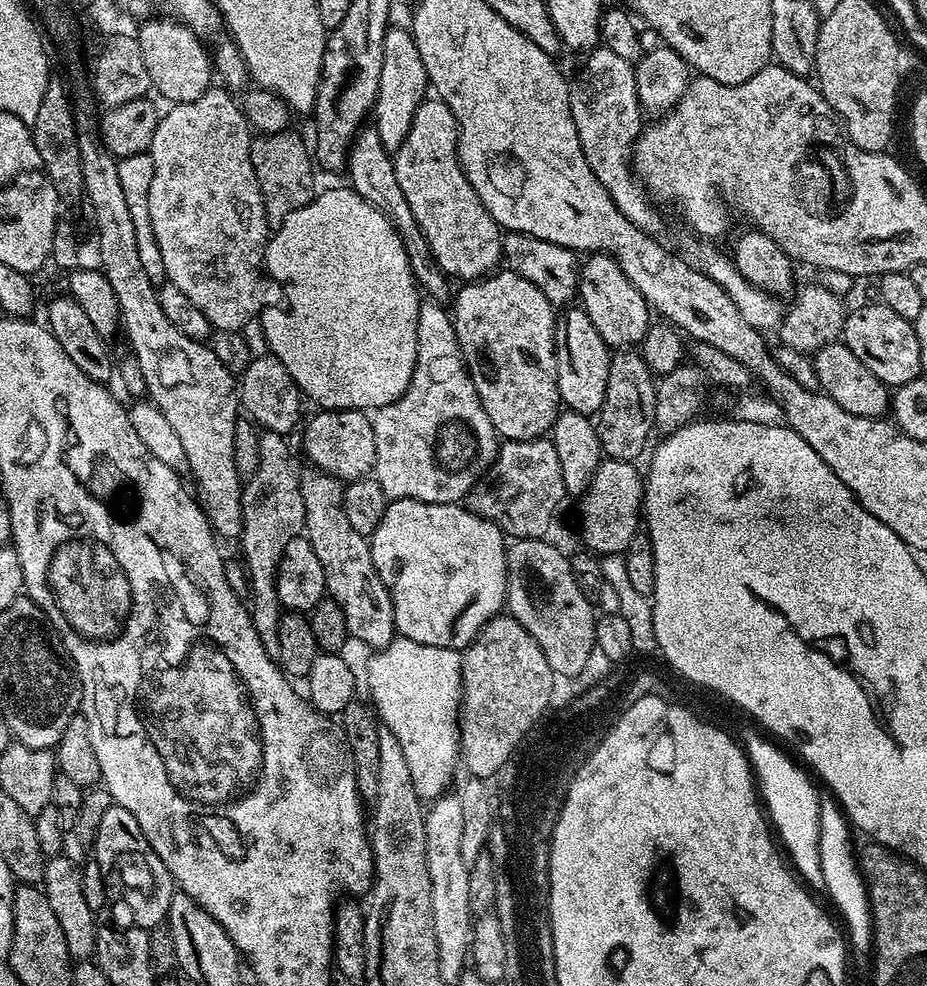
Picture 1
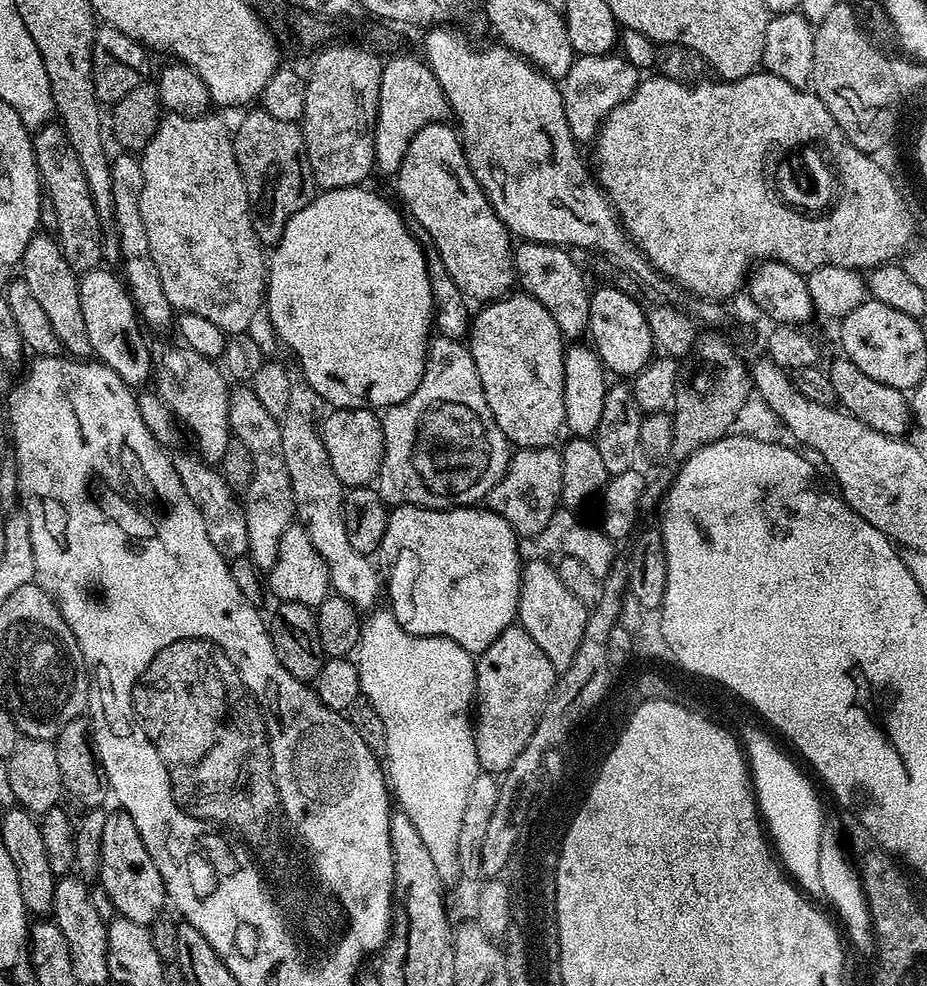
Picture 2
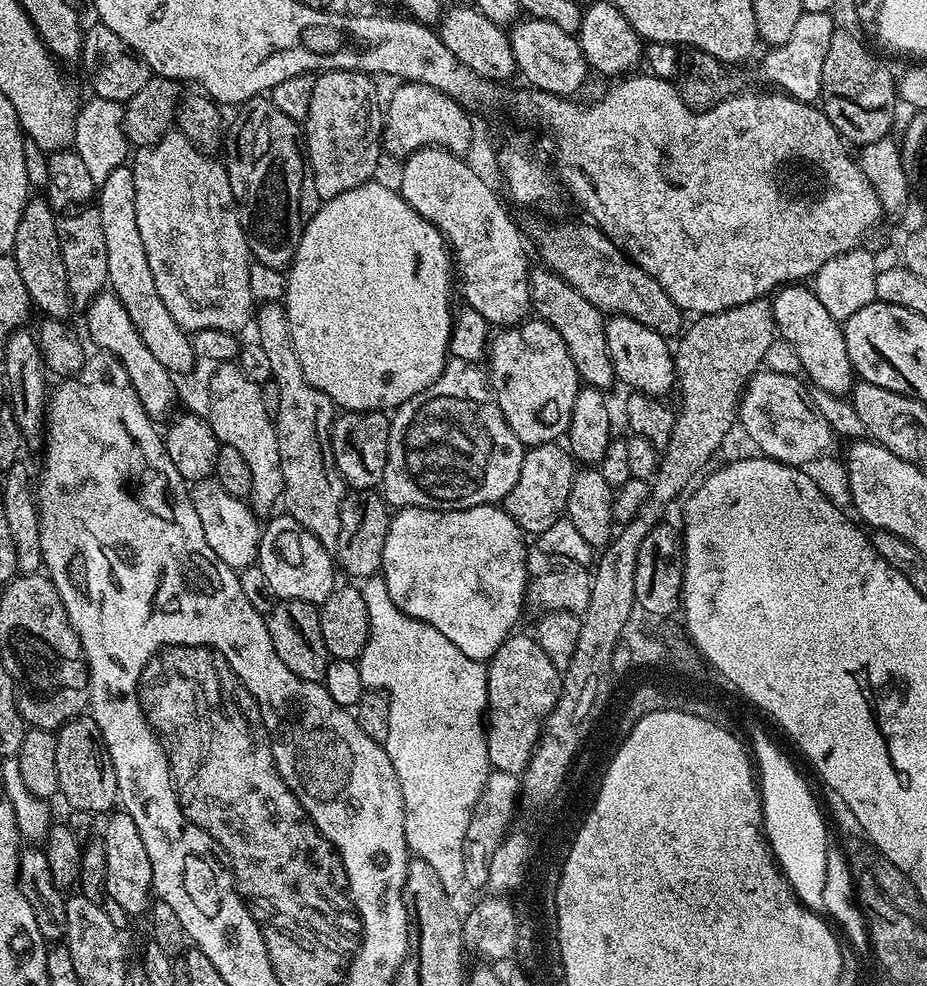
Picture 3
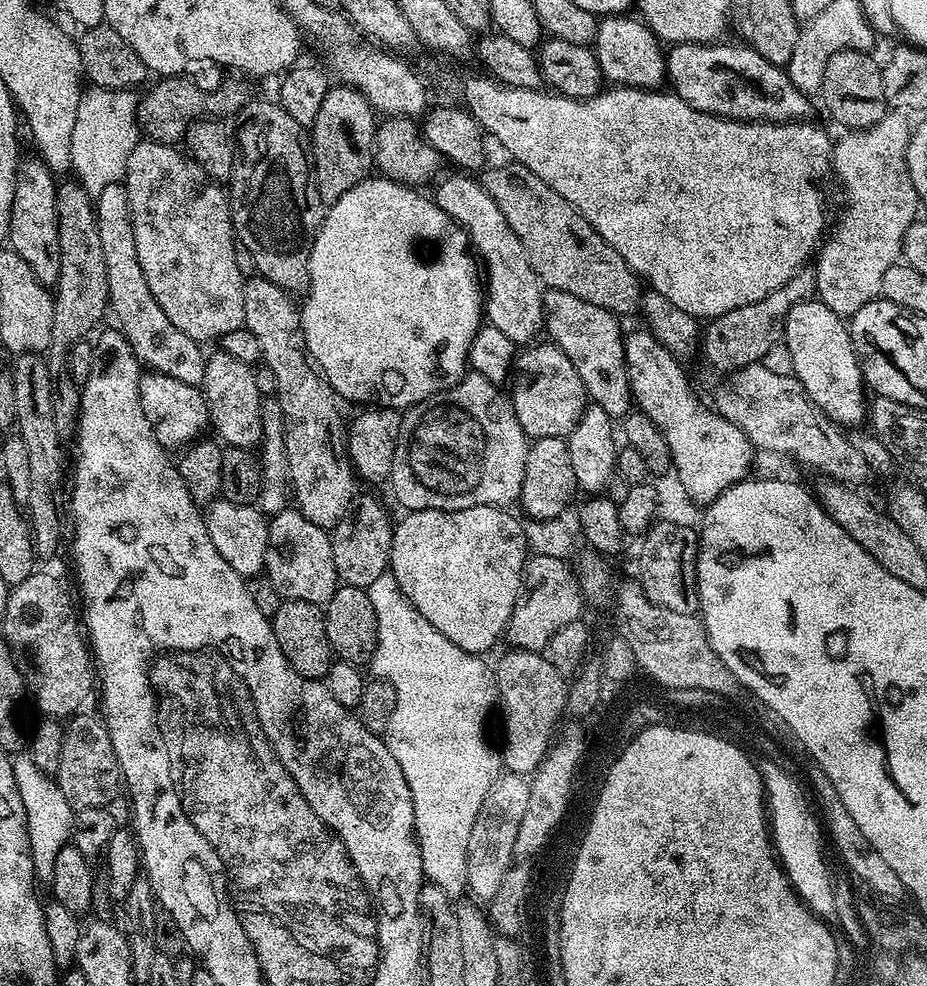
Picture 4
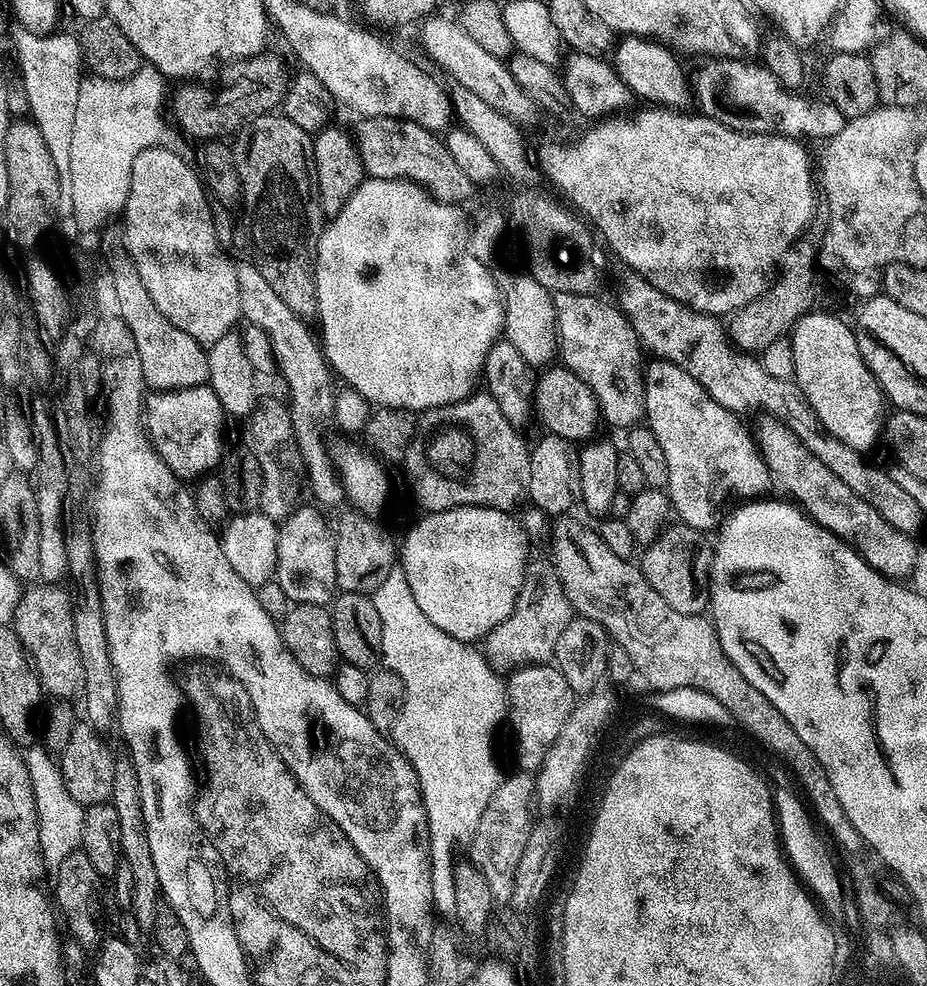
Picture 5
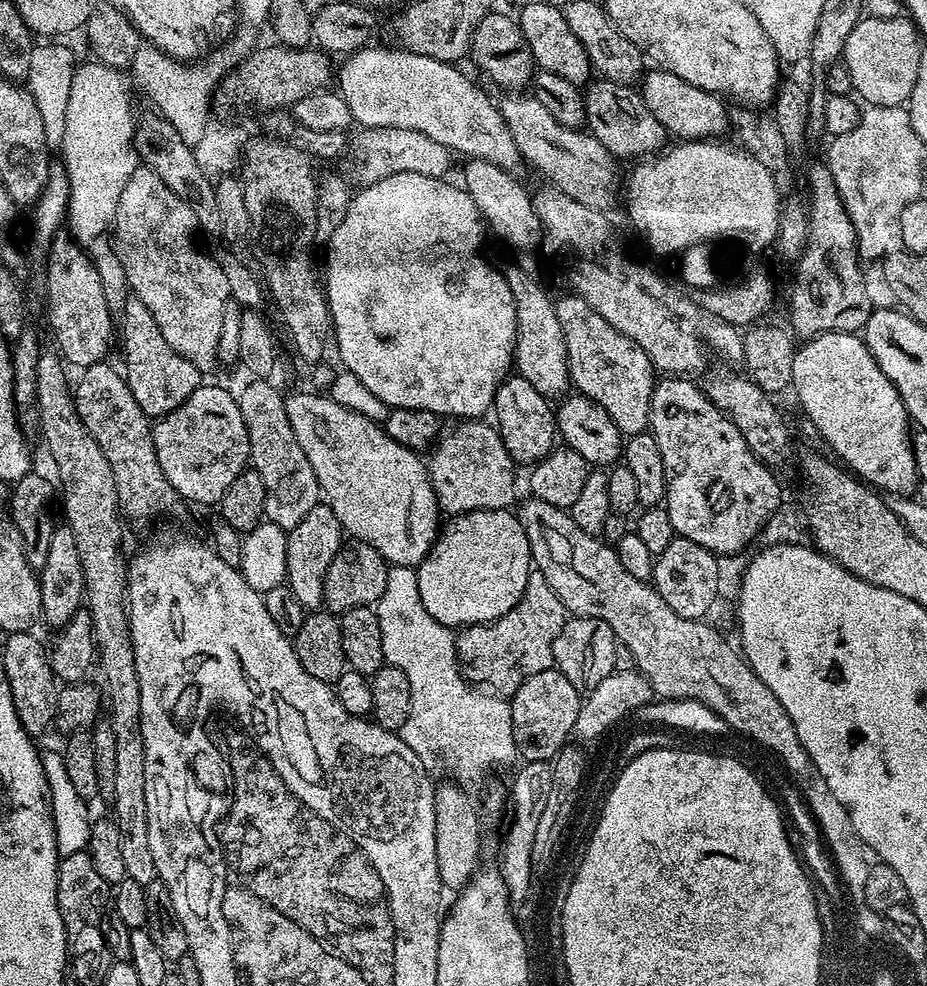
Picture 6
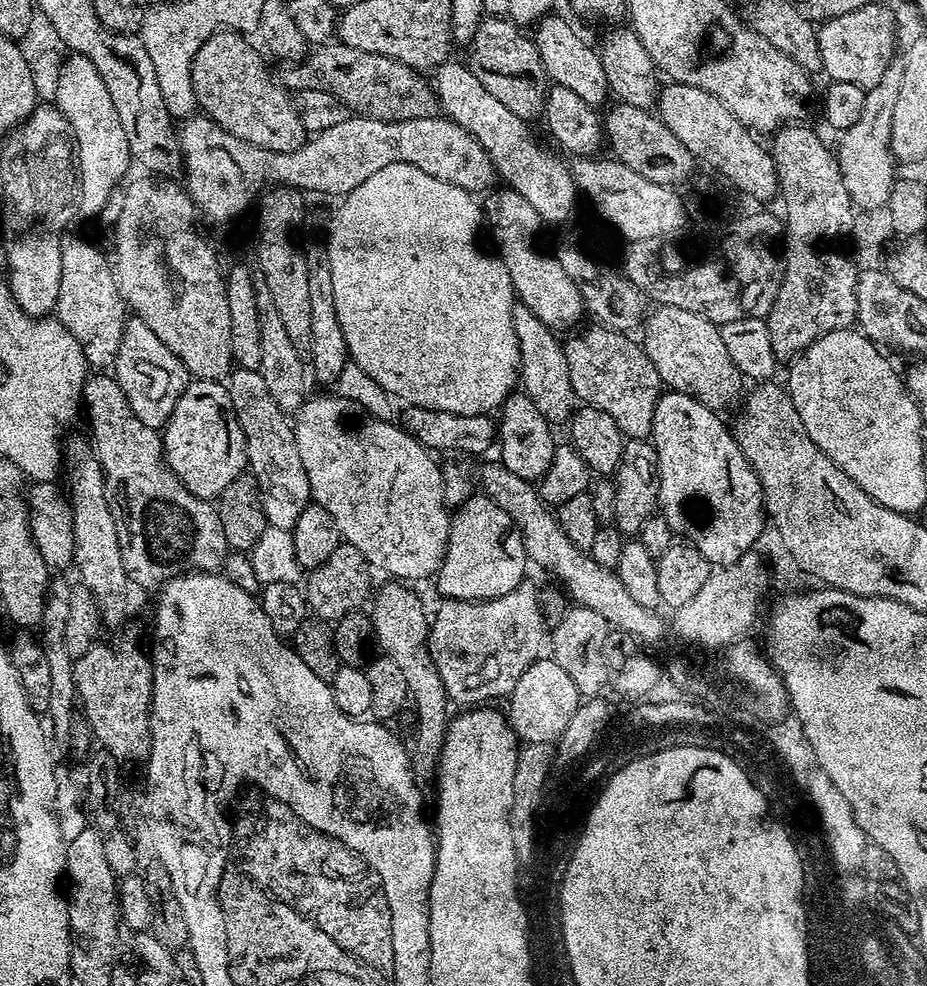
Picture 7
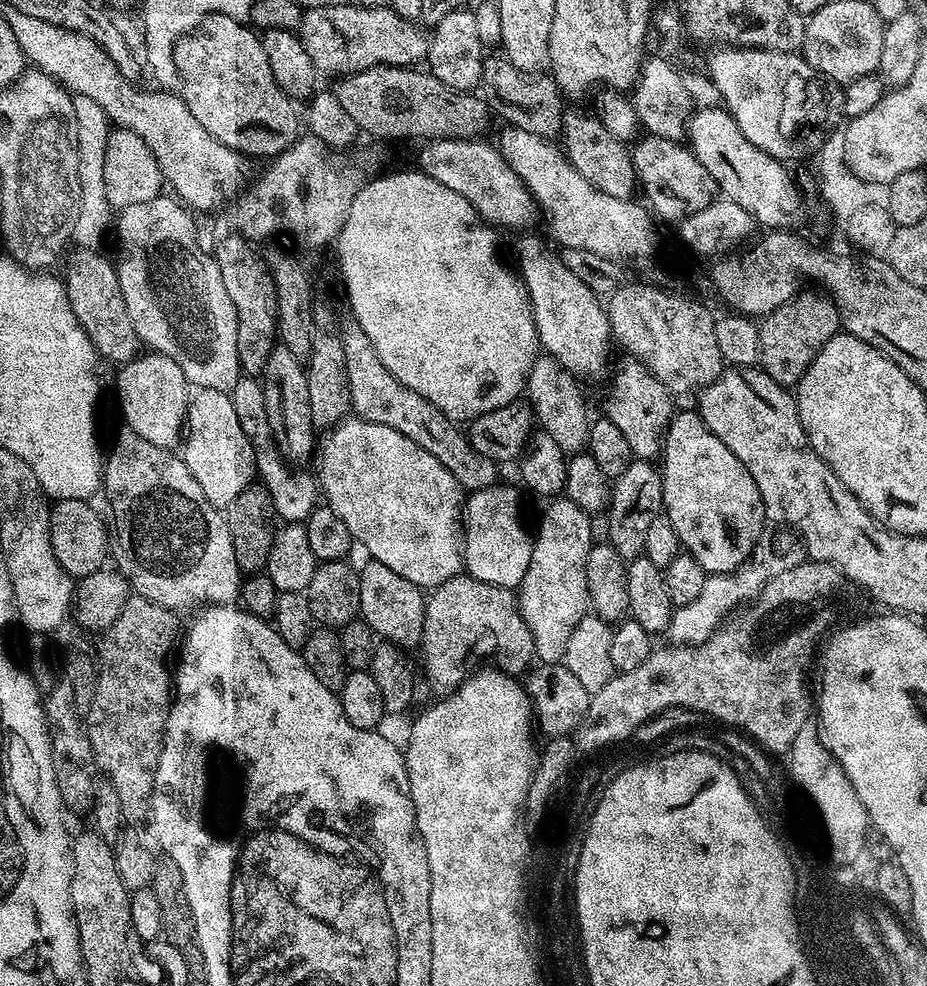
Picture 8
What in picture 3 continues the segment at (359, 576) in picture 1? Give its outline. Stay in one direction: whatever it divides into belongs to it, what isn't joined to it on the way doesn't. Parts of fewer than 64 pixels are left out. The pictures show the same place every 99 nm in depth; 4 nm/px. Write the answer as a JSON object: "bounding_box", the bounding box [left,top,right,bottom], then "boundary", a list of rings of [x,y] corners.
{"bounding_box":[254,303,346,549],"boundary":[[[261,303],[254,312],[254,328],[255,324],[255,339],[270,360],[272,380],[278,390],[278,410],[274,413],[274,423],[284,479],[282,500],[288,503],[287,515],[293,516],[301,526],[310,530],[310,534],[314,534],[324,548],[335,549],[346,485],[332,453],[333,402],[322,394],[322,390],[310,386],[306,374],[302,374],[283,303]]]}

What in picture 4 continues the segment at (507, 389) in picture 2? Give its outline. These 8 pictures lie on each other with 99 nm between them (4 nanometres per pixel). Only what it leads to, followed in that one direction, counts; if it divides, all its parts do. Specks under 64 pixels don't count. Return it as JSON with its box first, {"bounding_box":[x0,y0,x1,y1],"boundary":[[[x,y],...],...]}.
{"bounding_box":[510,342,589,440],"boundary":[[[536,342],[525,347],[515,357],[514,380],[516,376],[516,385],[513,386],[512,392],[510,391],[512,409],[522,426],[522,430],[532,440],[558,438],[559,436],[567,438],[582,418],[584,409],[589,403],[588,393],[582,386],[582,378],[578,378],[578,370],[574,370],[574,362],[570,362],[570,358],[566,358],[566,354],[562,354],[559,346],[551,342],[540,343]]]}

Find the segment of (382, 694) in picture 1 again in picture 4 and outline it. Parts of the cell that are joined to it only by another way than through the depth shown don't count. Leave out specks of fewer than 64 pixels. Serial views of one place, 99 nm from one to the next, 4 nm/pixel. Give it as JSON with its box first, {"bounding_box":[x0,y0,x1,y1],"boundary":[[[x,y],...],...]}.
{"bounding_box":[366,570,502,898],"boundary":[[[391,570],[378,574],[366,591],[378,618],[378,646],[372,655],[370,671],[375,679],[389,680],[396,691],[396,705],[388,723],[386,743],[390,754],[394,754],[394,762],[402,766],[402,774],[406,774],[406,782],[410,786],[416,841],[422,854],[424,875],[429,883],[436,884],[447,896],[459,898],[465,895],[468,887],[466,858],[470,830],[474,830],[474,822],[482,810],[486,794],[490,794],[496,779],[502,775],[501,753],[492,749],[488,732],[484,729],[492,704],[494,708],[498,700],[496,677],[490,664],[484,661],[487,659],[462,650],[462,646],[450,642],[446,634],[422,618],[406,594],[402,594],[398,578],[394,578]]]}

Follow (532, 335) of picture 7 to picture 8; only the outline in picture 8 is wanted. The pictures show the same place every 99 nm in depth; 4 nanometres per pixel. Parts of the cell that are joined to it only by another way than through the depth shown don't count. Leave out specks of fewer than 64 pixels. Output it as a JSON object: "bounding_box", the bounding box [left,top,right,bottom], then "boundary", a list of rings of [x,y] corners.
{"bounding_box":[526,354,590,454],"boundary":[[[547,354],[536,359],[528,375],[526,396],[531,403],[535,423],[546,434],[550,434],[550,438],[554,438],[554,442],[558,442],[558,446],[562,446],[566,454],[582,452],[588,447],[590,415],[588,416],[588,404],[580,393],[580,384],[577,377]]]}

